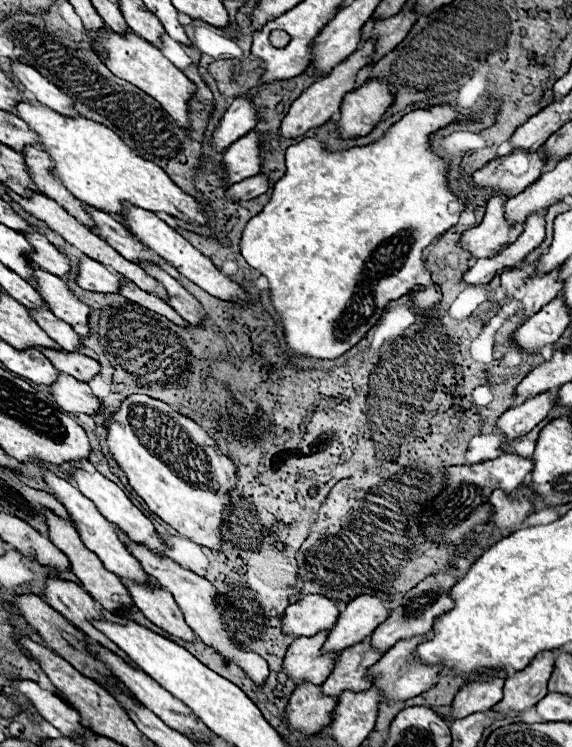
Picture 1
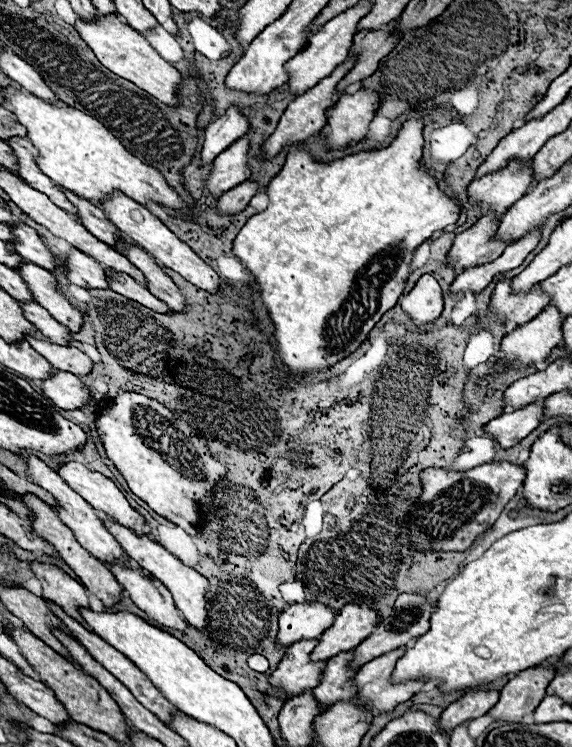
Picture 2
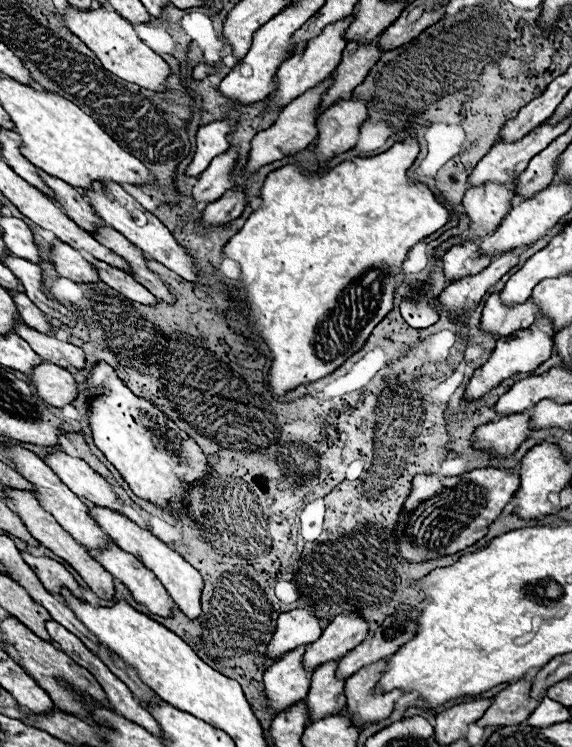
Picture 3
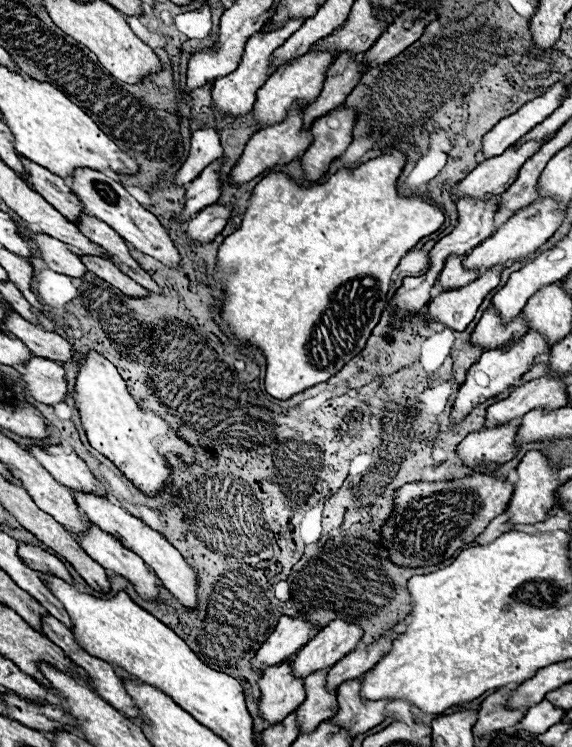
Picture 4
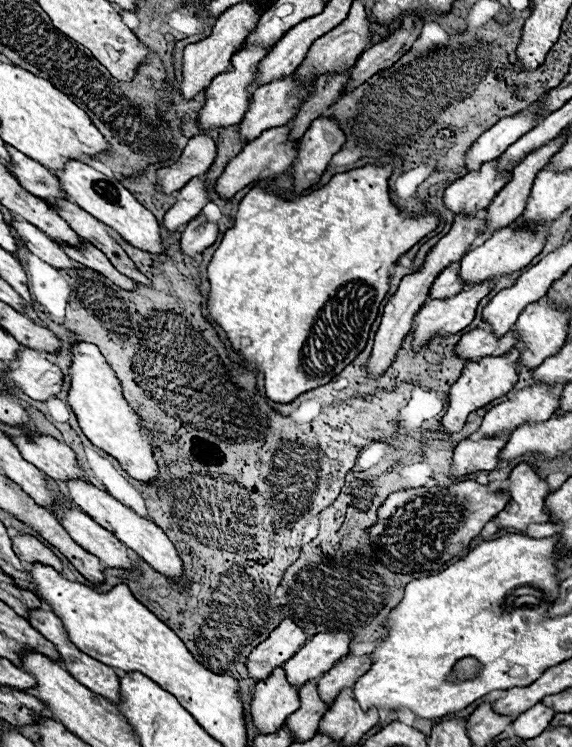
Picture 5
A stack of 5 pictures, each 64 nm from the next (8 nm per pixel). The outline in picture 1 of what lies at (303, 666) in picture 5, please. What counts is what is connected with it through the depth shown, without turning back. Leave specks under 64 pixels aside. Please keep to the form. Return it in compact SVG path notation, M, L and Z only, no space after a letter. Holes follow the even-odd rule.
M364 594L346 604L344 612L340 612L334 628L328 632L322 652L342 652L364 638L368 638L376 626L380 626L394 604L382 594Z

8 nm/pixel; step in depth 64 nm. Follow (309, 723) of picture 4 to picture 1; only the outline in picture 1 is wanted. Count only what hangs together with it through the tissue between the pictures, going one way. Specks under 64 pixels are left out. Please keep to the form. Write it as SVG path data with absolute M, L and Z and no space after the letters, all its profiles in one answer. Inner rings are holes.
M370 642L354 644L342 650L334 660L334 668L326 682L322 684L322 694L338 698L342 692L362 692L370 686L366 680L366 670L382 656L382 652L370 650Z

